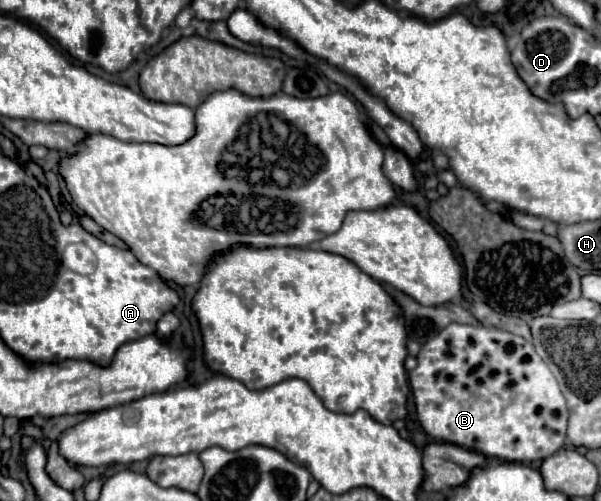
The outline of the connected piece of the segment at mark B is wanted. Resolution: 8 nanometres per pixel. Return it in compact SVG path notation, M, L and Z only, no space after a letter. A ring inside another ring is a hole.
M450 323L448 327L444 327L438 335L430 337L420 353L416 355L416 369L412 369L408 373L408 383L410 383L410 391L412 391L412 399L416 405L416 415L418 421L422 425L422 429L440 441L446 443L454 443L460 445L464 449L476 451L484 457L498 457L502 461L518 461L518 463L532 463L532 461L542 461L544 457L548 457L550 453L556 453L558 449L562 449L564 441L566 441L566 421L568 421L568 409L566 409L566 401L558 389L558 383L554 379L554 375L550 373L548 365L540 359L540 355L534 351L534 345L528 343L526 339L522 339L520 335L514 335L510 331L502 331L498 327L484 327L484 325L462 325L462 323Z

